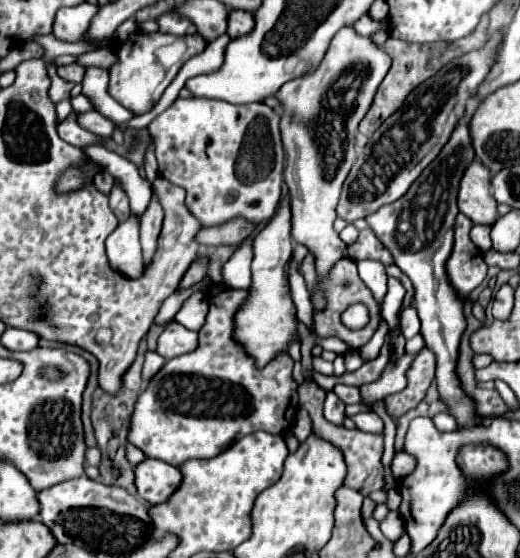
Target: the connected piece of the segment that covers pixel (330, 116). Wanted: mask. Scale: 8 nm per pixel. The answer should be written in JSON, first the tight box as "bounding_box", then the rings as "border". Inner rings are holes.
{"bounding_box":[275,26,391,276],"border":[[[351,26],[341,28],[331,40],[323,60],[315,70],[283,84],[275,98],[279,100],[281,138],[287,154],[285,184],[291,204],[293,240],[305,244],[315,254],[317,272],[325,276],[331,266],[347,256],[347,246],[333,230],[337,218],[335,206],[343,182],[357,160],[355,134],[359,122],[371,108],[371,100],[383,76],[391,68],[391,56],[371,38],[361,38]]]}

